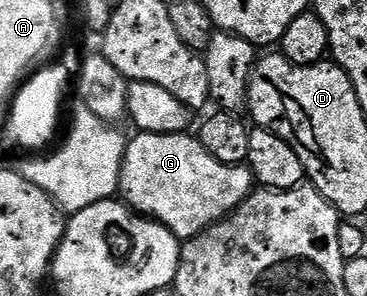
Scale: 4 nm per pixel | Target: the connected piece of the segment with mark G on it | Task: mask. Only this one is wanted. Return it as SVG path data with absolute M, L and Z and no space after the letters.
M143 133L130 136L121 168L120 196L134 213L158 221L179 239L188 239L210 229L245 202L254 192L253 173L245 165L224 165L215 159L196 136L184 133Z

